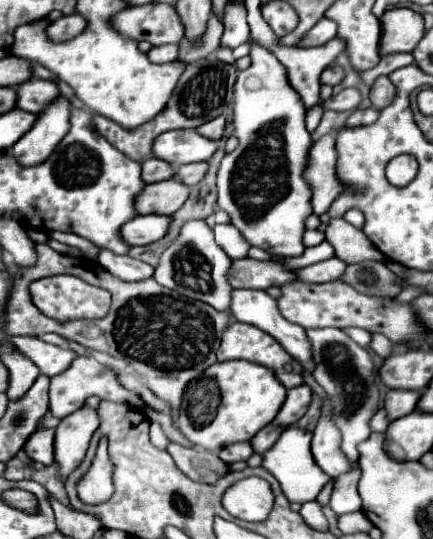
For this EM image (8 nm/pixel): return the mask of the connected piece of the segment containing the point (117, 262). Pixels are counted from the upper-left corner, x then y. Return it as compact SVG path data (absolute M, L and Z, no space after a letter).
M100 249L98 263L122 281L140 281L140 279L152 277L152 271L154 271L154 267L150 267L148 263L142 263L132 257L112 255L112 251L104 251L104 249Z

